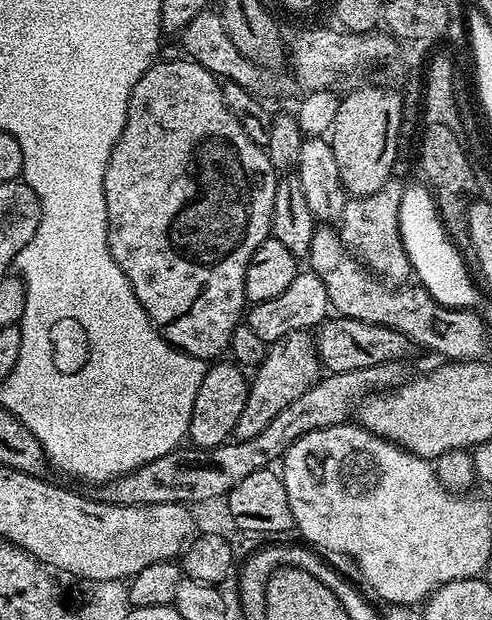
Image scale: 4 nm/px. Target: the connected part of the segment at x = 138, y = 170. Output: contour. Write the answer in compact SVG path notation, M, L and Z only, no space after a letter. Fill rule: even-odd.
M188 57L180 58L173 59L170 63L164 63L164 61L154 63L147 69L147 73L143 73L143 77L139 77L139 81L131 93L125 128L107 161L107 173L105 174L109 252L111 257L115 257L119 269L123 269L127 281L131 281L131 289L135 293L135 297L139 297L139 305L143 305L147 317L156 325L158 333L172 347L186 351L191 357L213 361L228 352L231 333L237 324L242 322L243 312L247 307L245 298L247 265L251 261L255 249L259 249L259 245L264 239L270 238L269 226L273 216L279 173L271 165L269 154L266 153L265 148L255 145L255 141L251 141L251 137L247 137L247 133L243 133L243 125L239 125L239 121L235 121L235 117L231 117L231 109L227 109L227 105L223 105L221 83L217 76L212 75L210 71L203 69L203 65L194 63Z

